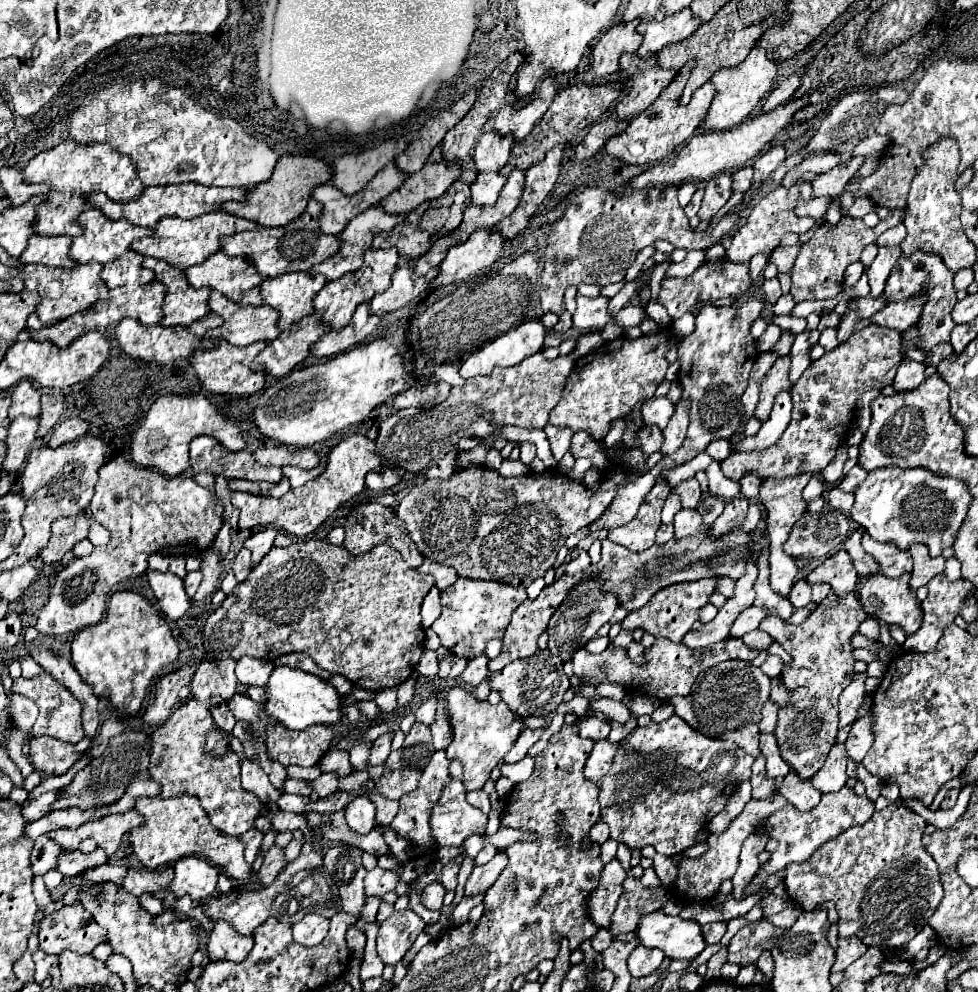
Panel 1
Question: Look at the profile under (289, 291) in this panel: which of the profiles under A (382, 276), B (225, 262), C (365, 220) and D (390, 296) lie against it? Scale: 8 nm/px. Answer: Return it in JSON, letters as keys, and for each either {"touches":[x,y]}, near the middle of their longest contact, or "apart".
{"A":{"touches":[315,295]},"B":{"touches":[259,293]},"C":{"touches":[317,274]},"D":"apart"}

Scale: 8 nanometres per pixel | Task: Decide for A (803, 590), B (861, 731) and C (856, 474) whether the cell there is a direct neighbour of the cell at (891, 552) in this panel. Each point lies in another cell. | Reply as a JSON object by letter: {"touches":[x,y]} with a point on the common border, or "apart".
{"A":"apart","B":"apart","C":"apart"}

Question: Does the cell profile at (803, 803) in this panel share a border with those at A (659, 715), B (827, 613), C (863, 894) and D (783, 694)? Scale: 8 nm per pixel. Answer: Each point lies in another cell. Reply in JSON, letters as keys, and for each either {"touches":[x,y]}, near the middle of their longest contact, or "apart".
{"A":"apart","B":{"touches":[799,775]},"C":"apart","D":"apart"}

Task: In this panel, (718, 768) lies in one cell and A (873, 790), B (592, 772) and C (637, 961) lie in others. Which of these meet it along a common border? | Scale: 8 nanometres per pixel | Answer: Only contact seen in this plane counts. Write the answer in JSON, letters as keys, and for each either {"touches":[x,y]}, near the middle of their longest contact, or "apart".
{"A":"apart","B":{"touches":[611,762]},"C":"apart"}

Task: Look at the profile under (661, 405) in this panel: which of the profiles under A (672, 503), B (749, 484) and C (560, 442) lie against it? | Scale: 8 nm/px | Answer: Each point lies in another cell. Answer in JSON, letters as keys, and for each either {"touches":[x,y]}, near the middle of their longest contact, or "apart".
{"A":"apart","B":"apart","C":"apart"}

